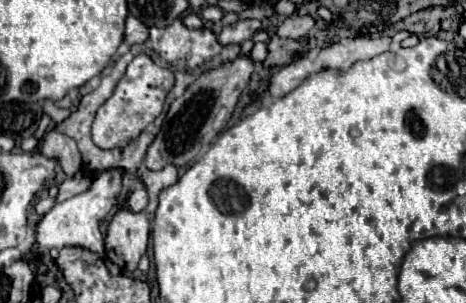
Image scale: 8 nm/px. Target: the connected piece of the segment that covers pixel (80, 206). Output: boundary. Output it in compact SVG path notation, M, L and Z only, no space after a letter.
M106 169L94 175L92 185L88 187L88 191L74 195L62 203L56 203L50 213L46 213L36 229L36 245L34 249L48 253L52 247L68 247L68 245L76 245L76 247L84 247L90 249L98 255L104 255L104 237L100 233L100 217L106 217L108 211L116 205L116 199L122 191L122 169Z

